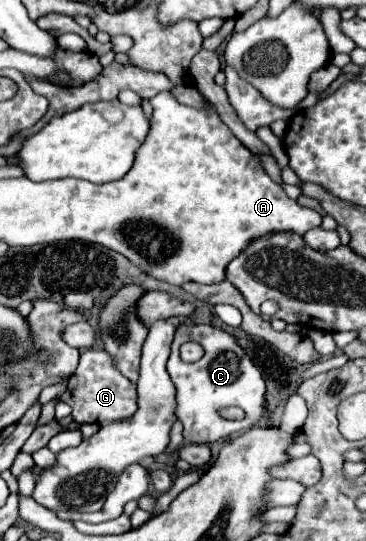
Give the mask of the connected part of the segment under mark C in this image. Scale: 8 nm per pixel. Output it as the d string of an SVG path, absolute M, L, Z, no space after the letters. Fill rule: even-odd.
M179 326L171 344L171 356L167 362L169 376L177 388L177 418L183 424L183 438L189 444L207 444L227 438L235 432L249 430L257 424L265 410L265 380L261 372L251 364L249 356L235 344L235 340L215 326ZM185 340L195 340L205 346L205 356L193 364L185 364L179 358L179 346ZM223 406L241 406L245 420L231 422L219 416Z

